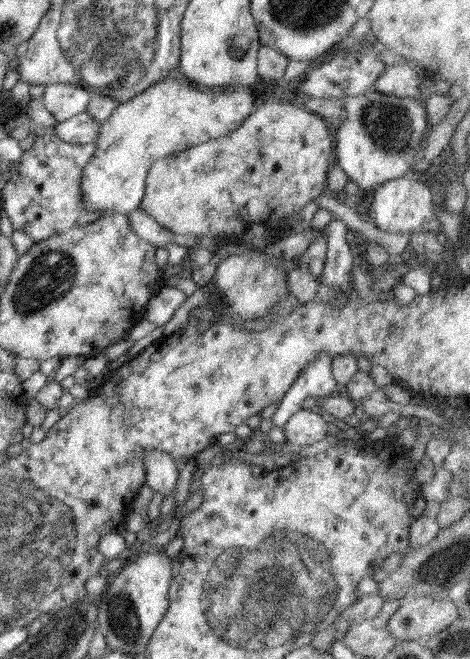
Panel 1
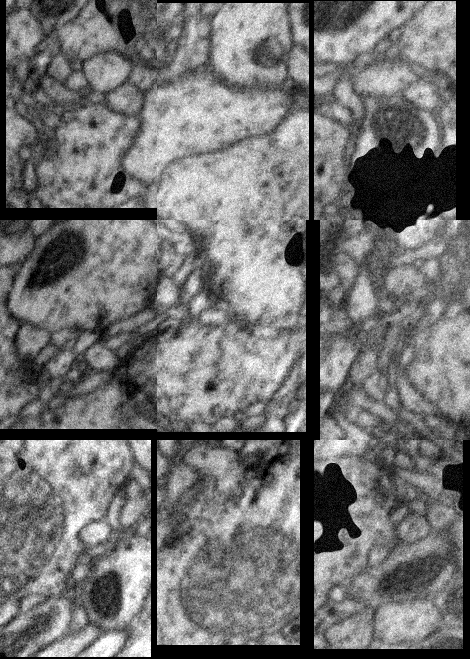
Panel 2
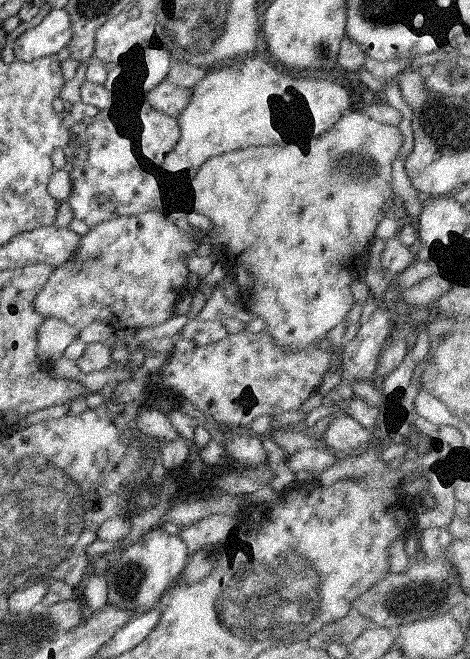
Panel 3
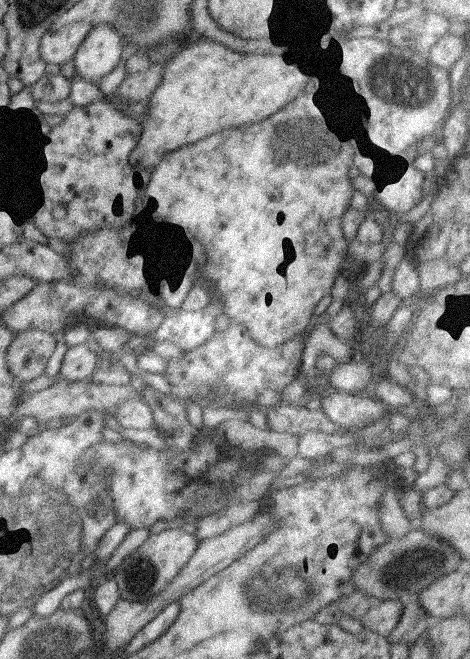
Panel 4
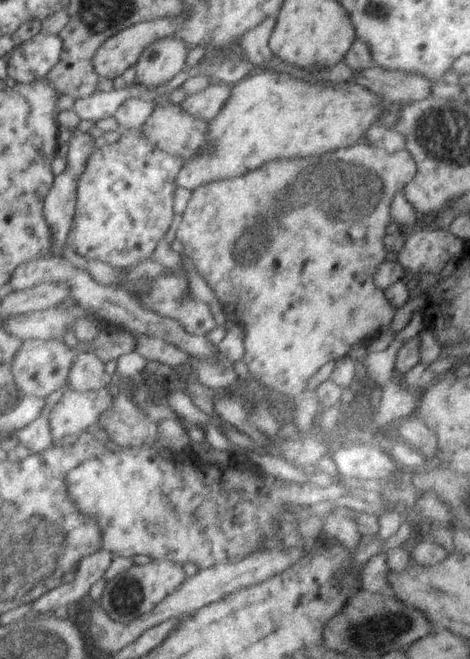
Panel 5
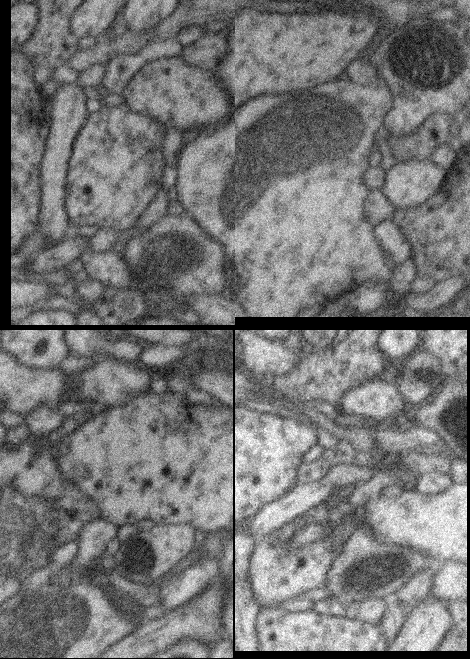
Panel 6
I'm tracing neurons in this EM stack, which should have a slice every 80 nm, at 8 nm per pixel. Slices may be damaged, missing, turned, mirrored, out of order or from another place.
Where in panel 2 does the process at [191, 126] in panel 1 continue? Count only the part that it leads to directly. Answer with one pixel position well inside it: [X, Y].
[199, 114]

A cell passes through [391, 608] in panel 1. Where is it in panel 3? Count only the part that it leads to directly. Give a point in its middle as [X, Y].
[373, 644]

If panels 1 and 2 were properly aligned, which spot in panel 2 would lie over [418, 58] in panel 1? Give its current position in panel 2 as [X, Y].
[438, 76]

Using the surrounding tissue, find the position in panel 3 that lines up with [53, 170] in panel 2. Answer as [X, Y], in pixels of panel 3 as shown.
[85, 171]

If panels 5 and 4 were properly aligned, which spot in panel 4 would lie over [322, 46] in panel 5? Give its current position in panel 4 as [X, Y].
[263, 2]

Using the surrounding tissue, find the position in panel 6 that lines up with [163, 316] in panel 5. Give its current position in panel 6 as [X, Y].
[165, 275]

